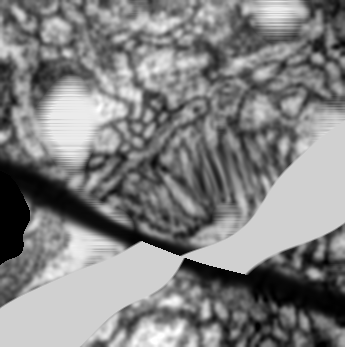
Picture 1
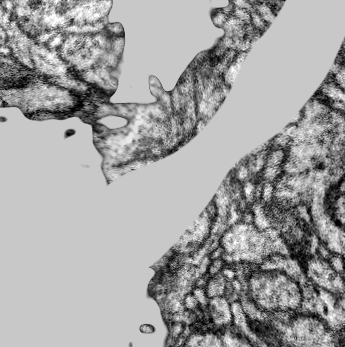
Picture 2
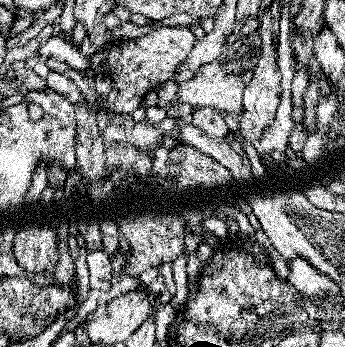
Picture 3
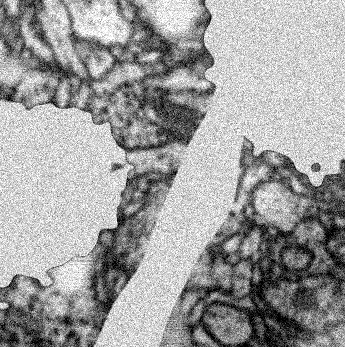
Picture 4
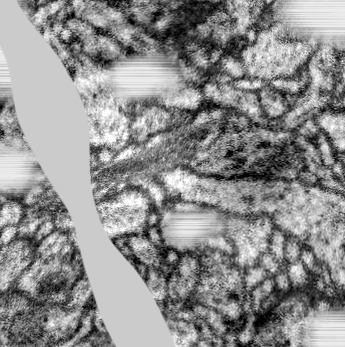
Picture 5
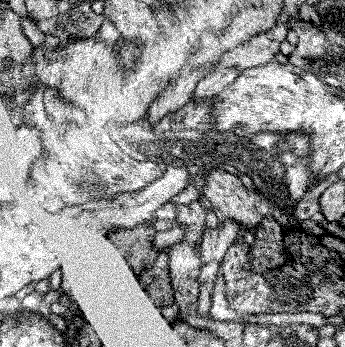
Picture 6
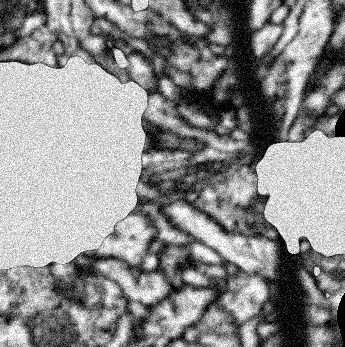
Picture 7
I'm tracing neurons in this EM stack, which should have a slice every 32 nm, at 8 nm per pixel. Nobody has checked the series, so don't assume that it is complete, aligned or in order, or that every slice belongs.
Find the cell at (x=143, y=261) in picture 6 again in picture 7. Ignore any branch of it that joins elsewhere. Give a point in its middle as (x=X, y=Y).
(x=248, y=291)

